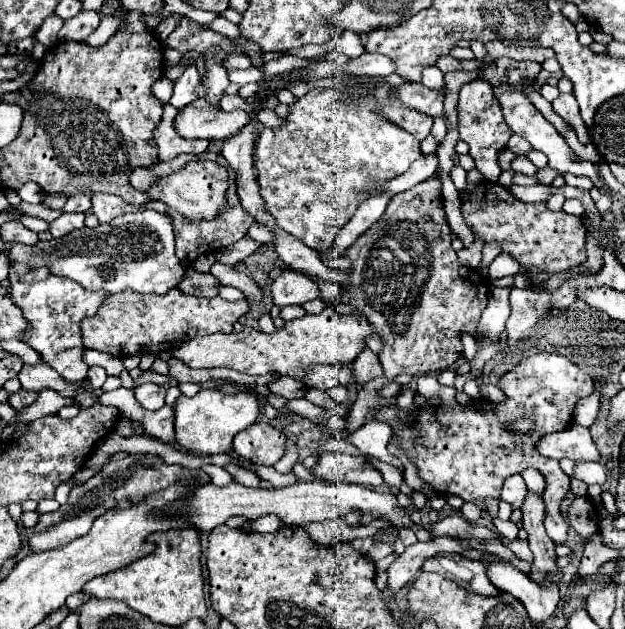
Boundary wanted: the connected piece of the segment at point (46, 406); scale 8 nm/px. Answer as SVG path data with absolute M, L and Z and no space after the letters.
M44 389L33 404L18 410L17 423L29 424L44 416L57 414L60 408L74 402L75 398L63 398L53 390Z

